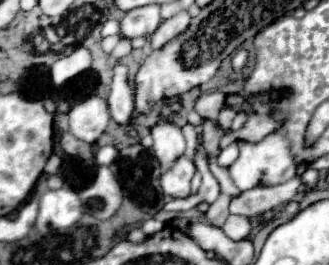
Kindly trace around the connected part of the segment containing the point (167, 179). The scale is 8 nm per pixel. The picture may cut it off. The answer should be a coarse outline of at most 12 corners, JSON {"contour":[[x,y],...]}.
{"contour":[[180,157],[160,177],[162,193],[190,197],[194,163]]}

